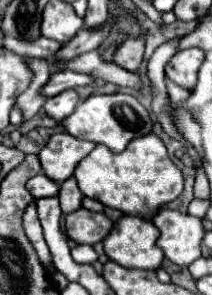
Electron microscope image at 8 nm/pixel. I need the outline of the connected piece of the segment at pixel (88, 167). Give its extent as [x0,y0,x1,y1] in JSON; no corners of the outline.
[74,134,184,220]

